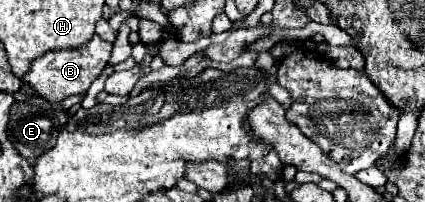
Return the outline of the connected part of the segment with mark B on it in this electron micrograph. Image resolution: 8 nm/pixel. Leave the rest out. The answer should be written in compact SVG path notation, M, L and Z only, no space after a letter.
M95 36L93 40L89 40L81 48L75 48L75 50L51 50L51 52L43 54L41 58L37 58L31 64L31 70L23 76L23 80L27 84L31 84L35 88L35 92L39 96L43 96L45 100L49 100L53 104L59 104L71 94L87 92L91 82L109 64L109 58L111 58L111 42L105 42L99 36Z

